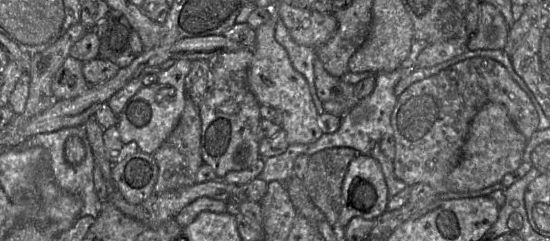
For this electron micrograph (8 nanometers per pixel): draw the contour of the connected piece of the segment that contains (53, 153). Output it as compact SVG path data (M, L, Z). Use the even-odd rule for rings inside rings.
M73 126L62 128L60 130L48 133L40 133L27 138L21 145L16 148L32 148L42 147L47 152L47 162L49 170L55 180L55 183L64 191L79 196L82 200L82 209L80 216L92 216L96 218L101 211L101 201L98 199L94 192L94 186L92 181L93 171L93 156L90 146L86 140L82 127ZM77 136L85 149L85 155L83 160L77 165L69 164L64 157L64 144L68 137Z

